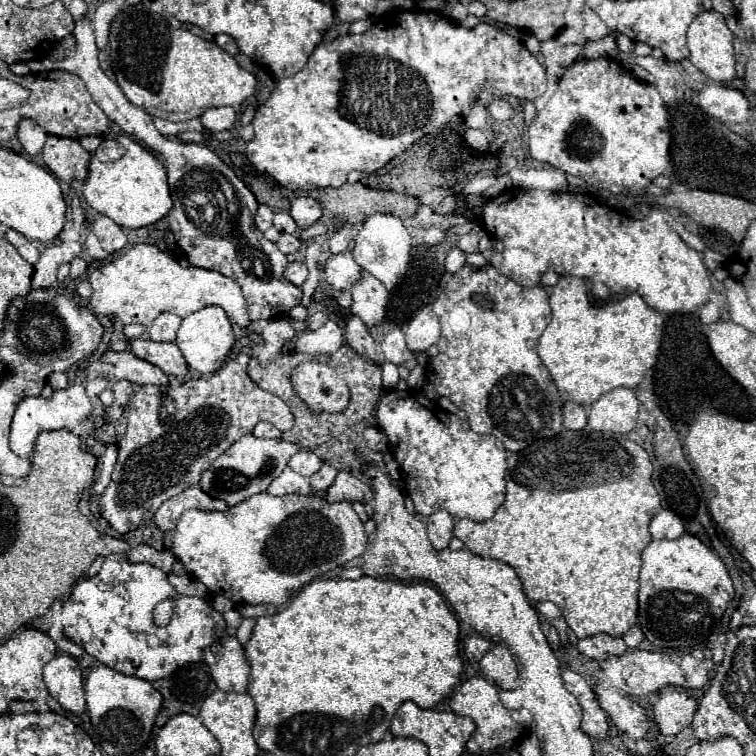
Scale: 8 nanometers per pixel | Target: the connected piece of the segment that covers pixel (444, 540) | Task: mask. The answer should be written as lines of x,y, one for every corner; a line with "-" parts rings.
438,510
428,518
428,536
430,542
436,550
444,550
450,540
452,540
452,528
454,528
454,518
446,510

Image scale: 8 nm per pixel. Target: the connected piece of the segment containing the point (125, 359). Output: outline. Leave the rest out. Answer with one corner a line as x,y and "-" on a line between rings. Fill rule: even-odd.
108,350
104,358
96,364
92,364
92,378
94,376
106,376
110,380
128,380
132,384
158,384
168,386
170,376
158,366
136,358
130,352
112,352

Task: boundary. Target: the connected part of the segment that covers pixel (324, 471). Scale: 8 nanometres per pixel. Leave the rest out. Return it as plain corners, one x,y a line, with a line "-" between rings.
322,466
316,474
310,476
310,486
312,486
316,492
324,492
324,490
328,490
328,486
332,484
334,476
336,476
336,470
334,470
334,468

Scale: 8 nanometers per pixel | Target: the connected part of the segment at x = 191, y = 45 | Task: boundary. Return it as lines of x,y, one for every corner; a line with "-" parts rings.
126,4
110,22
108,40
108,62
114,72
116,84
122,88
124,96
142,106
154,118
164,118
170,122
186,122
198,118
204,110
212,107
231,106
239,110
243,102
252,97
258,86
254,74
236,66
234,58
218,48
214,42
194,36
190,30
172,28
162,14
146,10
142,4

